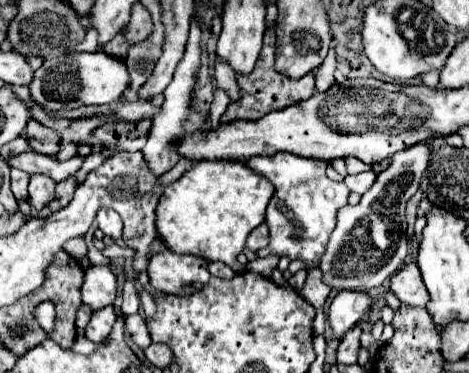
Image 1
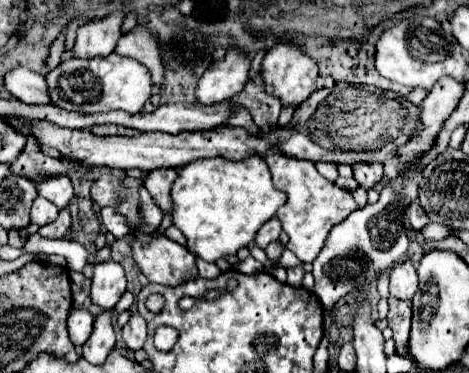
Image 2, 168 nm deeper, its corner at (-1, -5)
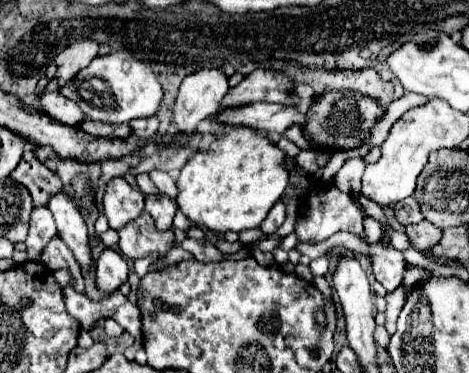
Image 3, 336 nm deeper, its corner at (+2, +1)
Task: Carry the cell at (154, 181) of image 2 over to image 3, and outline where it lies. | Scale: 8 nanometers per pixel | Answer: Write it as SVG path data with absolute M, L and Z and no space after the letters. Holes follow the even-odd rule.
M149 194L145 198L145 212L149 212L153 216L153 220L157 222L157 226L163 228L171 228L173 230L173 216L177 212L177 204L173 198L165 196L165 194Z

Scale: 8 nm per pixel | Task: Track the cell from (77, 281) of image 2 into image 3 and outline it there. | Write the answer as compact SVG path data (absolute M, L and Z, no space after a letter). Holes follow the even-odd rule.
M55 236L55 238L49 240L49 244L47 244L45 250L43 250L41 262L43 262L45 266L49 266L51 270L69 268L71 274L73 274L71 286L73 286L77 292L83 292L83 290L85 290L85 280L83 280L83 274L81 274L81 266L79 266L77 260L73 258L71 248L65 246L65 242L63 242L59 236Z

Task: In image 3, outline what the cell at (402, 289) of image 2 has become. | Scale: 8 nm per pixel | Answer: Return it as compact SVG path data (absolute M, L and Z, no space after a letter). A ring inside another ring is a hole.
M379 242L377 246L371 246L371 256L373 256L373 274L377 282L381 282L387 288L387 292L399 288L403 284L403 276L407 270L403 252Z

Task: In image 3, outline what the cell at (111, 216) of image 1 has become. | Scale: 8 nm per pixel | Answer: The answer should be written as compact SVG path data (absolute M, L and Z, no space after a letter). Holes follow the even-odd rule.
M117 176L107 182L103 196L103 212L113 230L121 230L129 222L141 216L145 194L131 186L125 178Z

